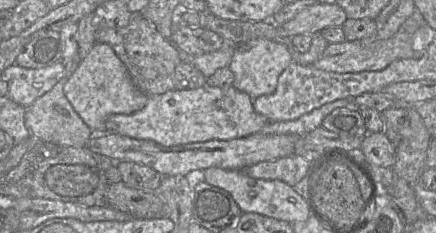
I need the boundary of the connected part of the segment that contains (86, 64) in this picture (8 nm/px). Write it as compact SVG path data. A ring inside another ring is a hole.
M95 43L68 79L64 94L74 110L95 133L107 132L106 121L112 114L133 114L142 110L149 96L132 82L127 68L108 44Z

